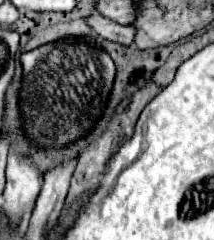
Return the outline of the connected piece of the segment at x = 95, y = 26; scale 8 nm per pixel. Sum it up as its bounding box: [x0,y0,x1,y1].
[86,16,134,46]

